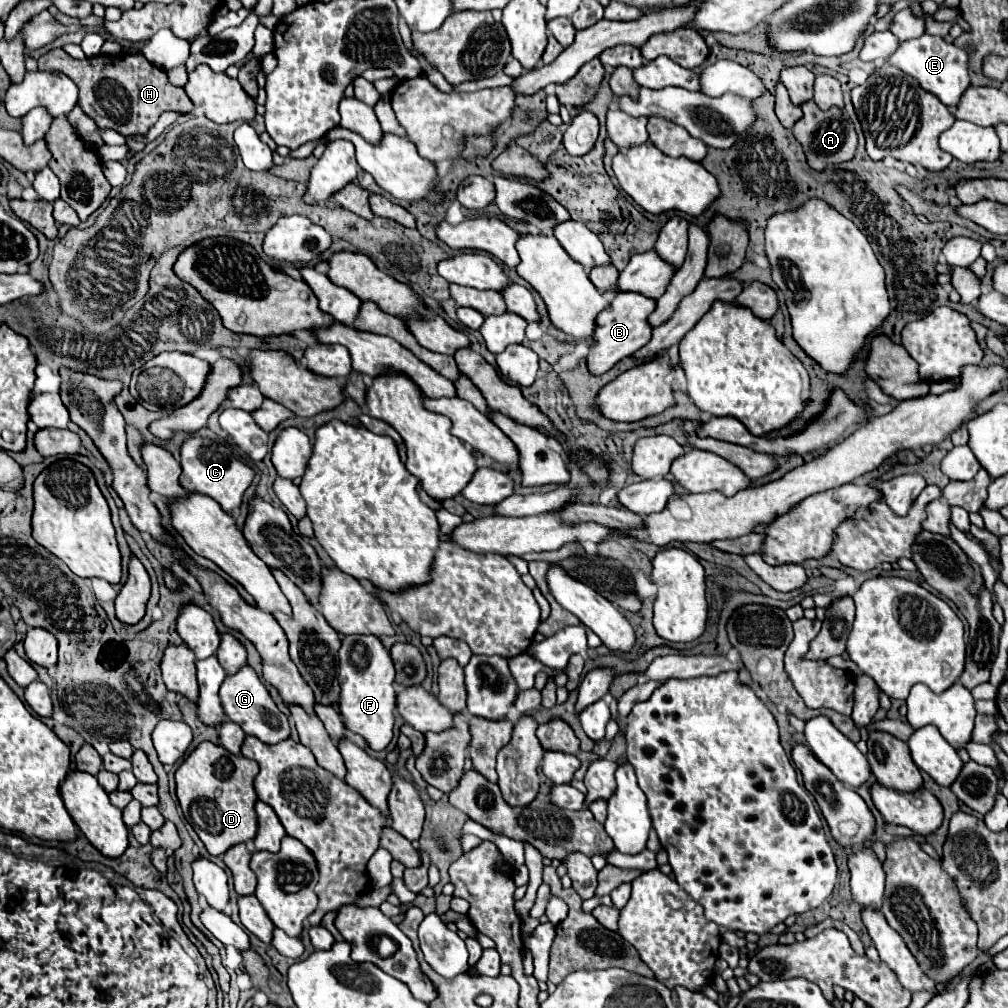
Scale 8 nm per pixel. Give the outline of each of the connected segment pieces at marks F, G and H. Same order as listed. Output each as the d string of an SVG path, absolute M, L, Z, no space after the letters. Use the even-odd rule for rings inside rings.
M348 635L342 639L340 647L340 671L338 671L338 683L340 683L340 717L342 723L346 723L346 729L364 737L370 749L382 751L388 747L388 743L394 737L394 713L396 713L396 691L392 687L394 683L394 663L390 659L390 653L384 649L378 637L372 635Z
M242 667L242 671L238 671L236 675L228 675L220 687L220 699L228 719L238 723L246 735L256 735L260 741L266 743L278 743L290 737L290 725L286 715L282 715L282 711L276 707L252 667Z
M52 49L38 59L38 69L64 73L66 77L80 81L78 105L96 123L100 131L114 129L124 137L146 135L148 129L158 121L158 117L164 111L176 111L176 113L192 111L192 103L186 97L184 89L172 85L168 79L168 73L152 65L144 55L120 53L114 59L106 55L98 55L98 57L88 57L78 61L66 55L62 49Z

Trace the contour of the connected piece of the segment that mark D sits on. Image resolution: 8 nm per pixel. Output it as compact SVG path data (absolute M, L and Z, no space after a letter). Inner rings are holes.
M200 743L178 767L176 795L182 813L212 857L224 855L230 847L254 839L258 829L254 803L258 801L258 797L252 783L256 775L258 763L242 755L232 755L230 751L214 743ZM216 789L222 791L220 797L214 797Z

